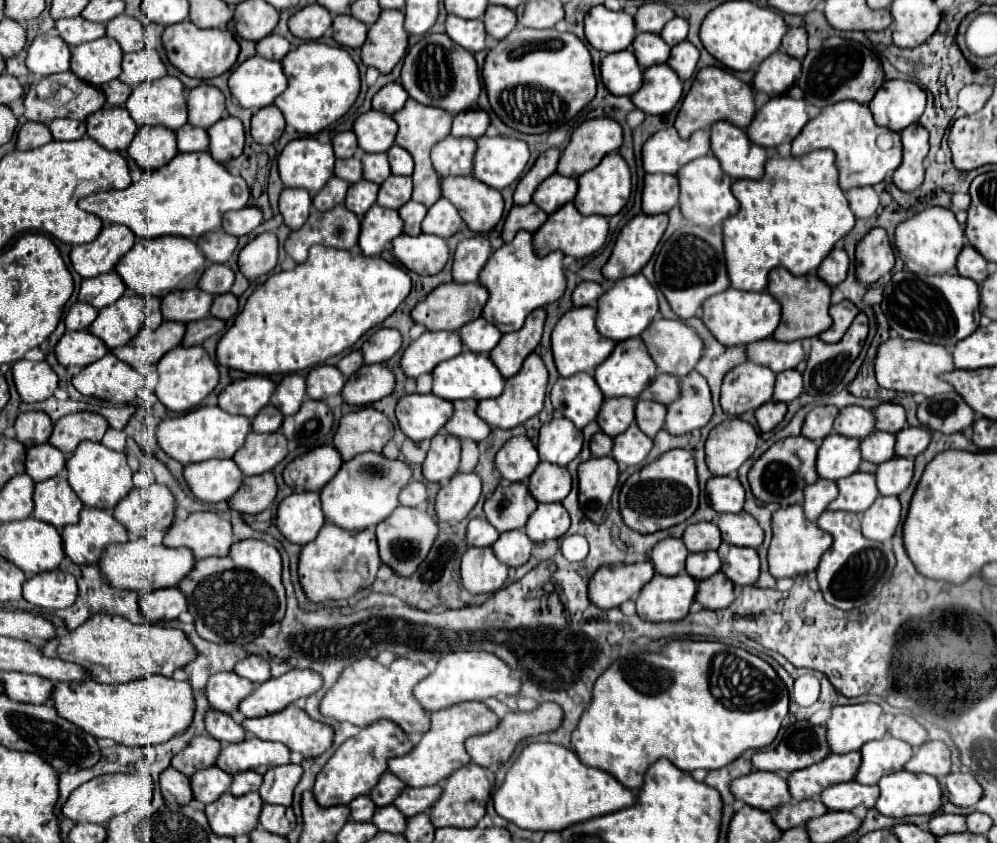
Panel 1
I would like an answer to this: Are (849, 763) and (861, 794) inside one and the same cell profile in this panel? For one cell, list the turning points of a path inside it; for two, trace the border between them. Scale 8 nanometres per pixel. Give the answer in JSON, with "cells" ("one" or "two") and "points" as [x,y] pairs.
{"cells":"two","points":[[820,800],[821,793],[825,789],[828,789],[833,785],[838,785],[839,783],[846,783],[855,780]]}

